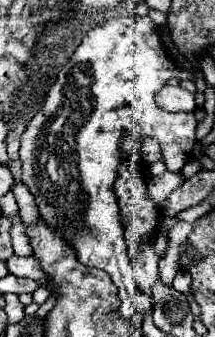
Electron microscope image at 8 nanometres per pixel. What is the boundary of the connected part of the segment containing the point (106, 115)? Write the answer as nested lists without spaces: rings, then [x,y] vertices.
[[[125,16],[119,19],[105,21],[97,25],[93,31],[89,31],[81,45],[75,49],[67,65],[57,75],[57,81],[47,91],[43,107],[37,111],[37,115],[27,123],[23,135],[21,135],[21,163],[23,163],[23,183],[29,187],[31,195],[35,197],[35,203],[39,207],[41,221],[55,229],[77,253],[79,261],[89,267],[103,269],[109,273],[113,283],[119,287],[119,299],[121,307],[119,313],[125,321],[131,321],[131,317],[145,317],[151,311],[151,297],[135,285],[133,277],[133,261],[129,257],[129,245],[125,239],[125,227],[121,223],[119,205],[115,197],[115,181],[123,163],[123,141],[127,133],[139,133],[145,137],[153,137],[159,141],[163,163],[167,165],[167,171],[181,171],[187,163],[187,157],[191,157],[195,147],[196,128],[193,112],[167,113],[161,111],[155,113],[155,121],[147,121],[147,125],[135,125],[131,119],[131,111],[149,111],[155,109],[155,95],[170,78],[191,79],[189,73],[179,69],[175,61],[169,57],[158,26],[149,16]]]

